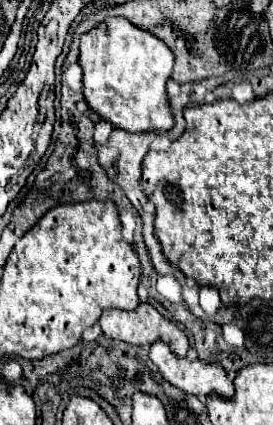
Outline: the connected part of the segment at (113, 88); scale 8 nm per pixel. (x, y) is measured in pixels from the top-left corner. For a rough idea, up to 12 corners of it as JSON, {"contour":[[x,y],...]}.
{"contour":[[127,18],[81,36],[83,94],[127,132],[175,120],[175,54]]}

